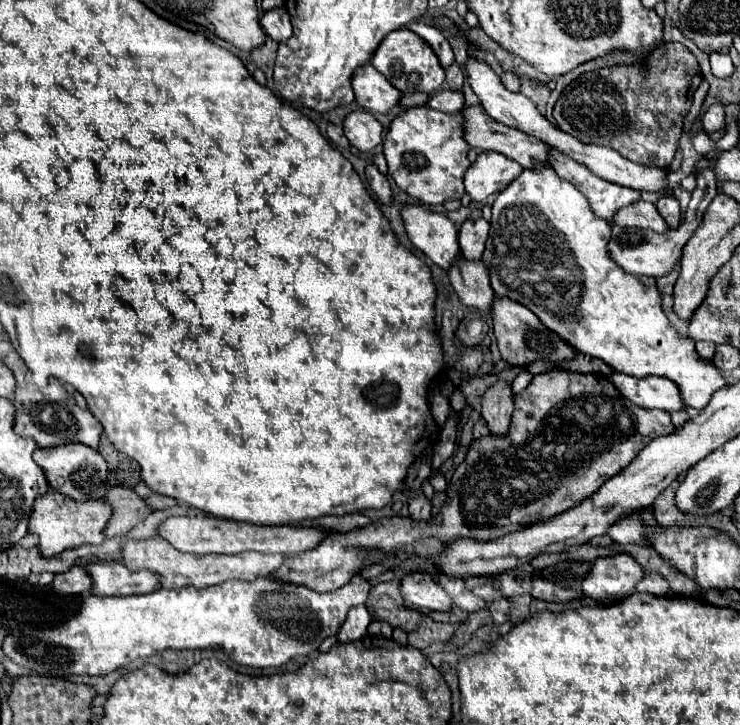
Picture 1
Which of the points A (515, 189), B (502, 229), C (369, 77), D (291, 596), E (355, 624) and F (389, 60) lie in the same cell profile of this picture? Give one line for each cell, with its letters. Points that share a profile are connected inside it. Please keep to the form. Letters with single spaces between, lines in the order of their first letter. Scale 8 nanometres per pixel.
A B
C
D
E
F

